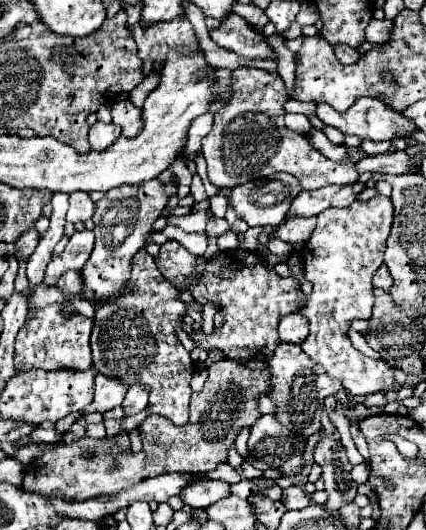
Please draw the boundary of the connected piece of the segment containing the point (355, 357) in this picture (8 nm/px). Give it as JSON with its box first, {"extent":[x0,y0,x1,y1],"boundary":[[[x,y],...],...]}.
{"extent":[299,194,393,396],"boundary":[[[381,194],[367,202],[353,202],[353,206],[347,206],[345,210],[325,210],[325,214],[317,216],[317,226],[301,252],[303,280],[313,284],[311,294],[303,294],[303,306],[299,308],[309,322],[309,336],[301,348],[309,358],[323,366],[331,378],[341,380],[351,396],[385,392],[393,386],[393,370],[387,362],[363,356],[353,348],[347,336],[353,320],[371,318],[371,276],[383,264],[391,222],[393,204]]]}

